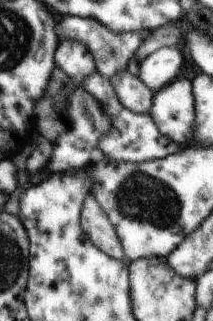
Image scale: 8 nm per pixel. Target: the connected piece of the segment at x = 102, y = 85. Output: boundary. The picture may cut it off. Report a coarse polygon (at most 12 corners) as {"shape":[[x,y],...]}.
{"shape":[[98,71],[79,85],[110,124],[98,141],[107,158],[141,163],[177,153],[147,114],[119,101]]}

